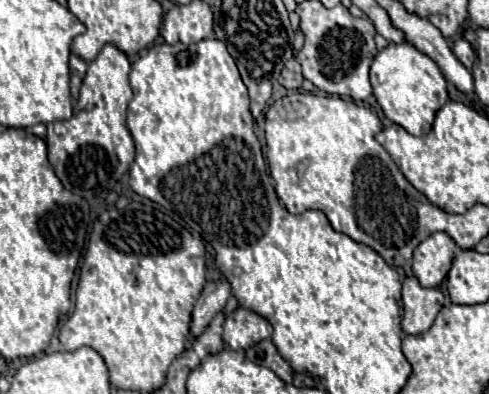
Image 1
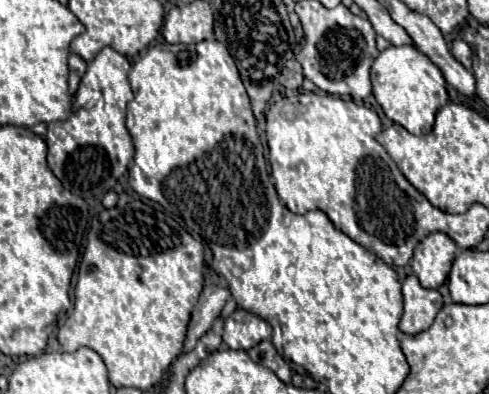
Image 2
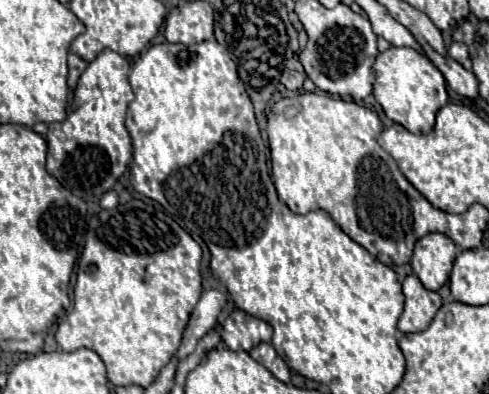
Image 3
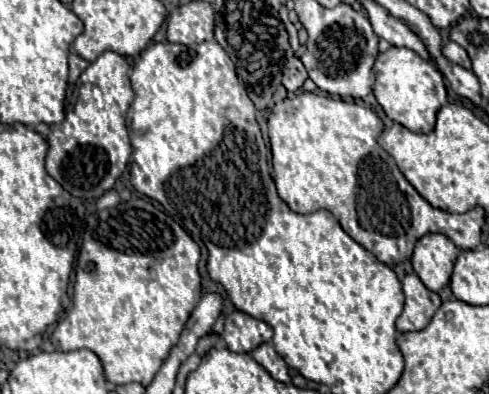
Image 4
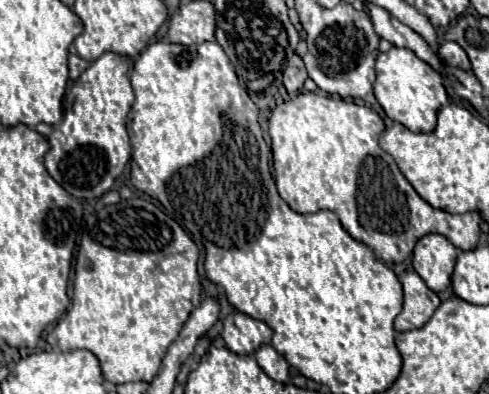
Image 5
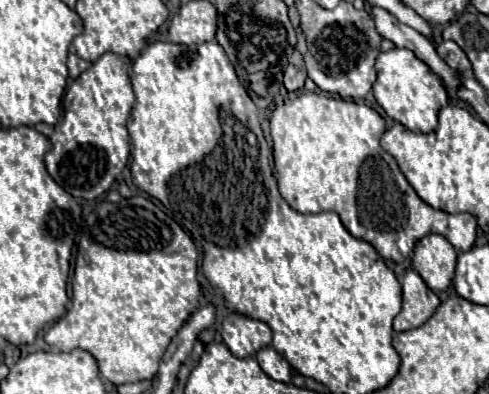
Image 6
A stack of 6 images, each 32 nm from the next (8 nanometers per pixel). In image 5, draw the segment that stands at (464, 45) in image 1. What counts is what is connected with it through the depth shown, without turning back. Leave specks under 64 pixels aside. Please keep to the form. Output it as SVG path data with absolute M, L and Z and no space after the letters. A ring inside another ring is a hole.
M442 42L442 44L438 46L438 56L440 56L446 64L450 64L450 66L462 68L462 70L466 70L466 72L472 70L466 52L464 52L456 42Z

